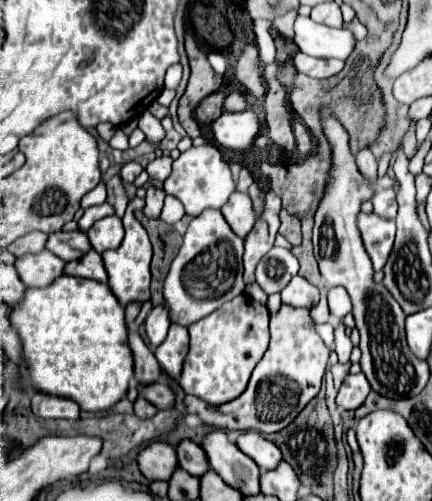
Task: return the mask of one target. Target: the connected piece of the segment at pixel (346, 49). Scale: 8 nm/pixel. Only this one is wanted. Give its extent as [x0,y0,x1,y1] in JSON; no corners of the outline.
[292,17,354,59]

